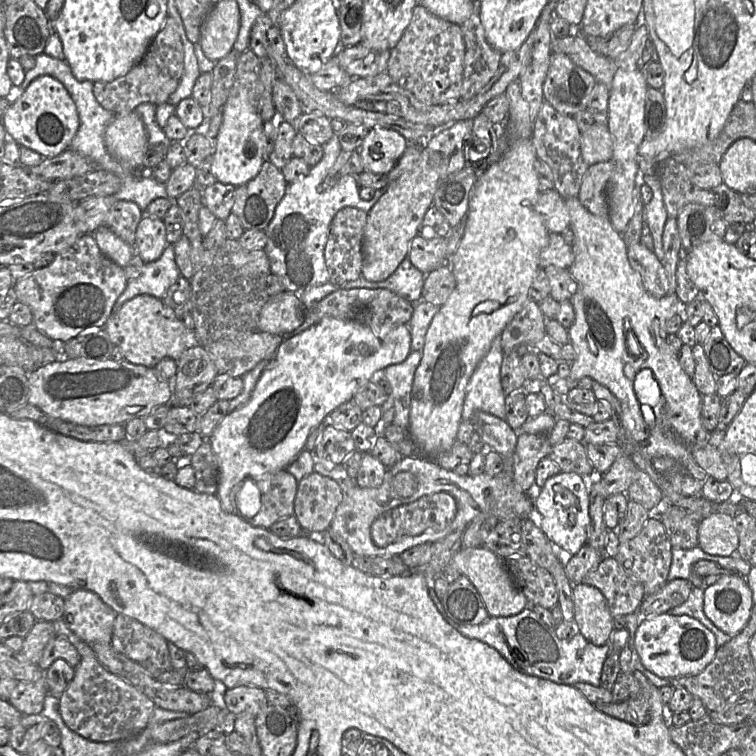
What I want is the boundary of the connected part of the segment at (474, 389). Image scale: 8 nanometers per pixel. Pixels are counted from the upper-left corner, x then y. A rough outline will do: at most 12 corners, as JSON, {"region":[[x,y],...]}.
{"region":[[497,336],[472,374],[462,421],[476,411],[505,420]]}

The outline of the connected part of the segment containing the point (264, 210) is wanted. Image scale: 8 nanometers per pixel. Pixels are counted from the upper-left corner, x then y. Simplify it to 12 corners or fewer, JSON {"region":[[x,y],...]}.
{"region":[[265,161],[235,188],[231,213],[265,230],[287,185]]}

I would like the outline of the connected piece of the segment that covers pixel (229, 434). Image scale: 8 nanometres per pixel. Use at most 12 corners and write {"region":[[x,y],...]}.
{"region":[[333,317],[285,339],[206,438],[216,495],[285,470],[411,351]]}

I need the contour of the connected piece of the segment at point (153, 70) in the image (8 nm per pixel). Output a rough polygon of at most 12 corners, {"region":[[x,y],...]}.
{"region":[[167,16],[124,76],[94,82],[114,116],[168,102],[184,71],[177,24]]}

